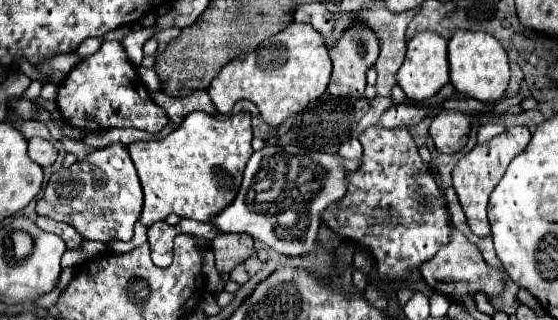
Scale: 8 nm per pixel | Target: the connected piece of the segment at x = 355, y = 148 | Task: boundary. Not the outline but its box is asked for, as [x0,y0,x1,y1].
[339,137,363,159]

